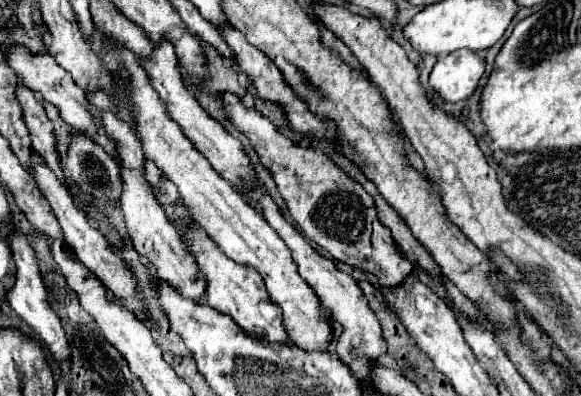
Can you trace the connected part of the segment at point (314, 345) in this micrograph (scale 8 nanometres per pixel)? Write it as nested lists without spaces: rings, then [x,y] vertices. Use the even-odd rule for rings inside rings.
[[[125,49],[121,53],[121,59],[131,73],[131,83],[125,87],[125,91],[131,95],[129,99],[137,119],[135,133],[141,141],[145,157],[155,161],[163,175],[179,187],[187,211],[191,211],[191,217],[205,229],[207,235],[211,235],[211,239],[215,239],[219,249],[235,263],[253,267],[263,277],[271,299],[283,309],[283,325],[287,327],[291,341],[305,351],[327,351],[331,345],[331,325],[327,319],[329,315],[321,309],[315,291],[299,275],[291,259],[291,251],[287,249],[283,239],[263,219],[263,215],[253,209],[231,187],[231,183],[227,183],[211,167],[211,163],[183,135],[181,127],[171,121],[171,117],[167,115],[167,107],[161,103],[157,91],[149,85],[149,77],[135,55]]]

